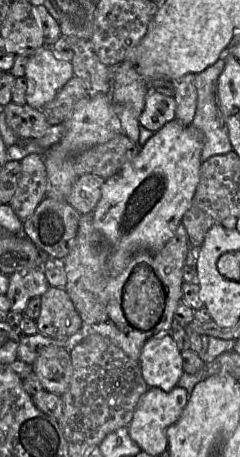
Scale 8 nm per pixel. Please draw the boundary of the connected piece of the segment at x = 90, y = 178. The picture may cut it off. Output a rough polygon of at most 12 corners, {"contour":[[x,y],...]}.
{"contour":[[82,174],[63,198],[82,215],[91,215],[105,179]]}

